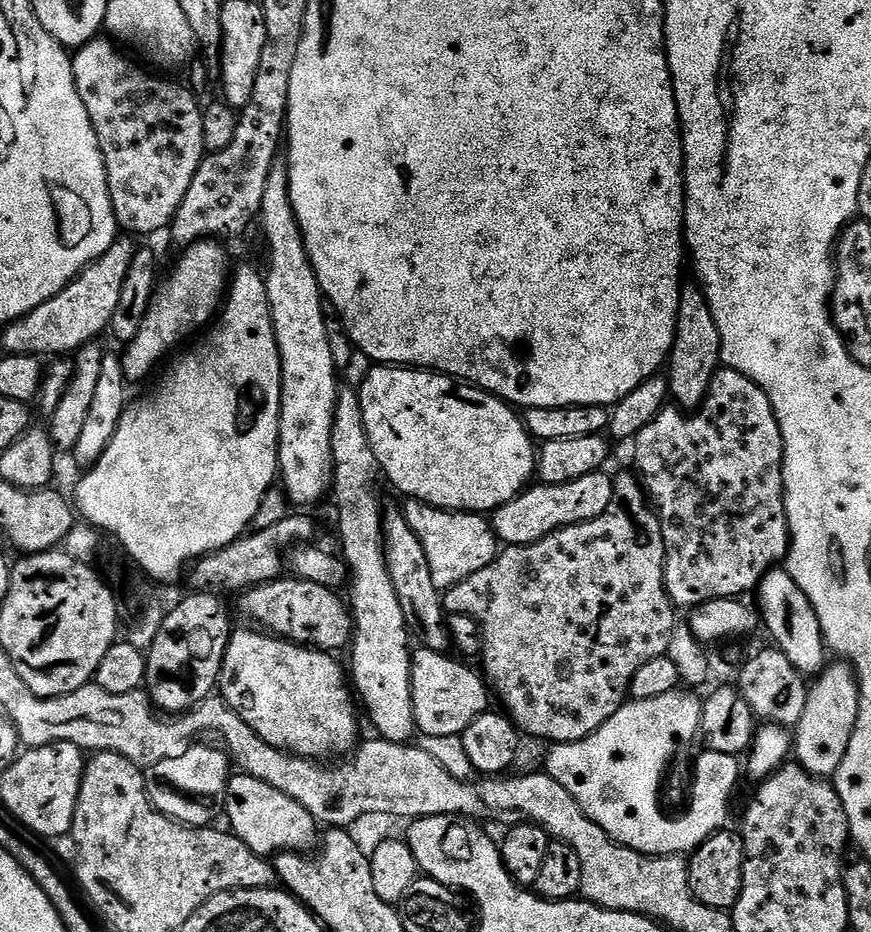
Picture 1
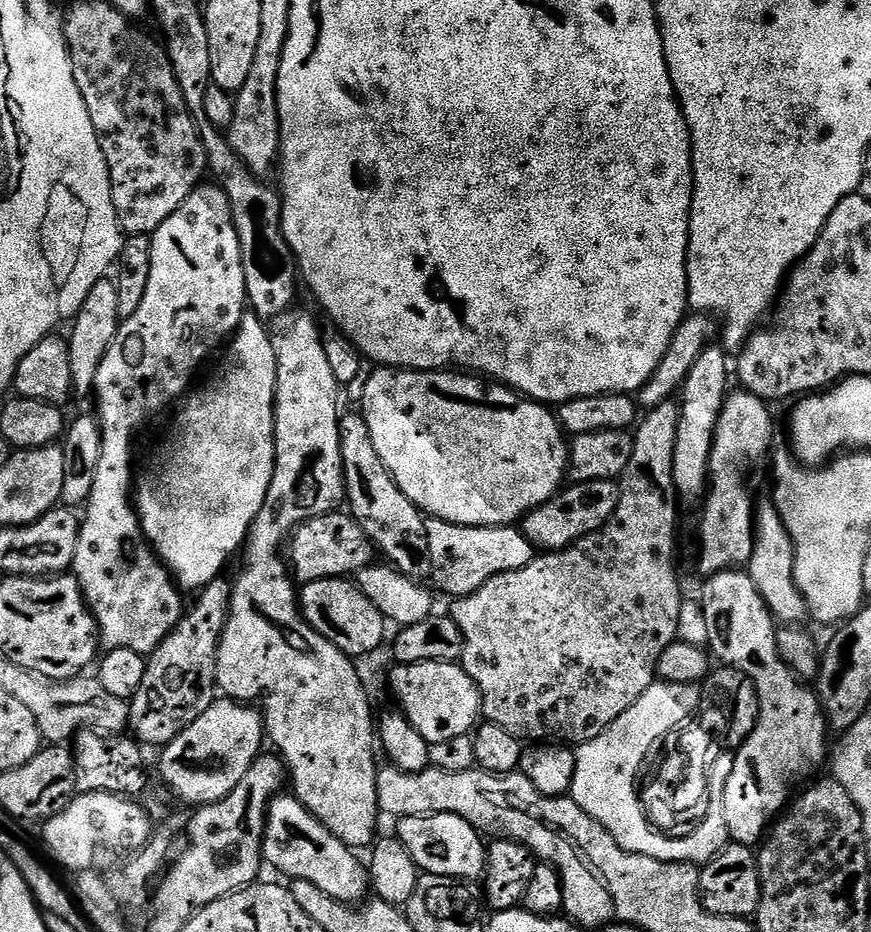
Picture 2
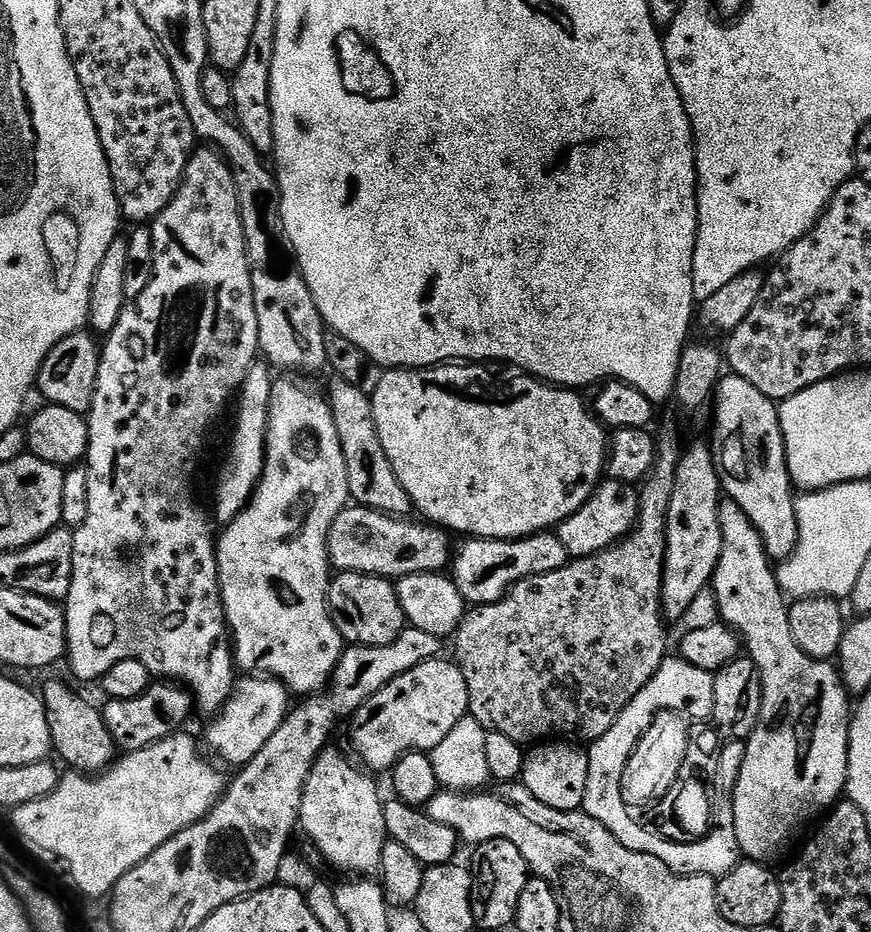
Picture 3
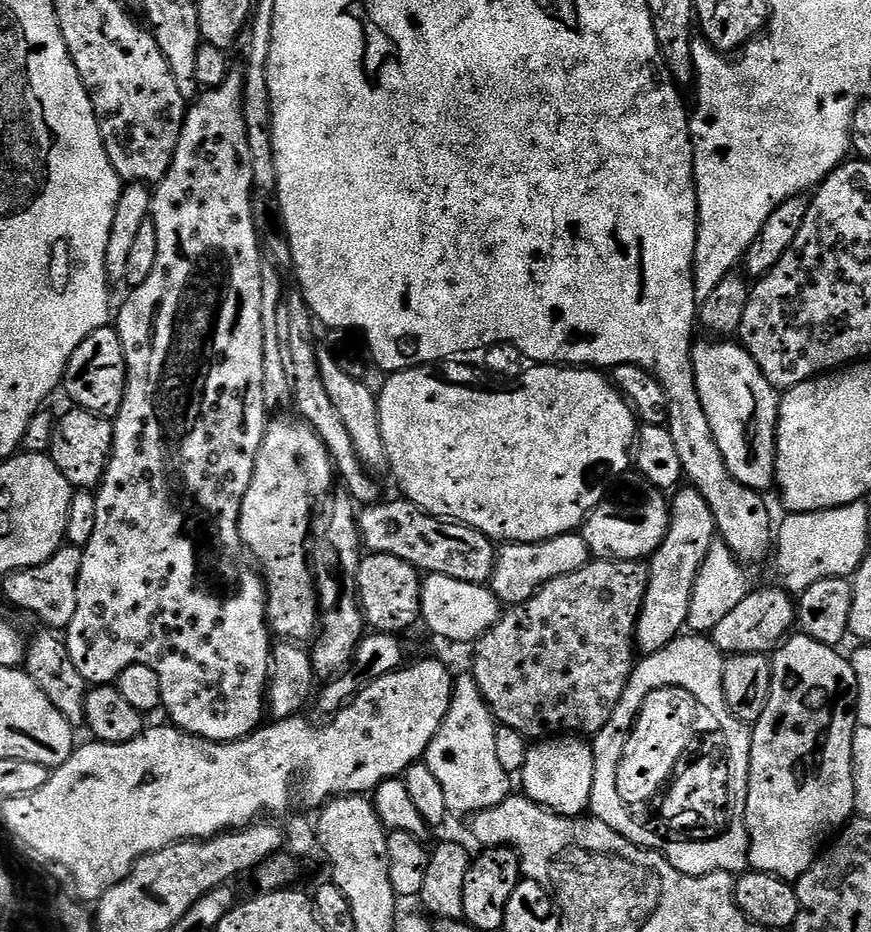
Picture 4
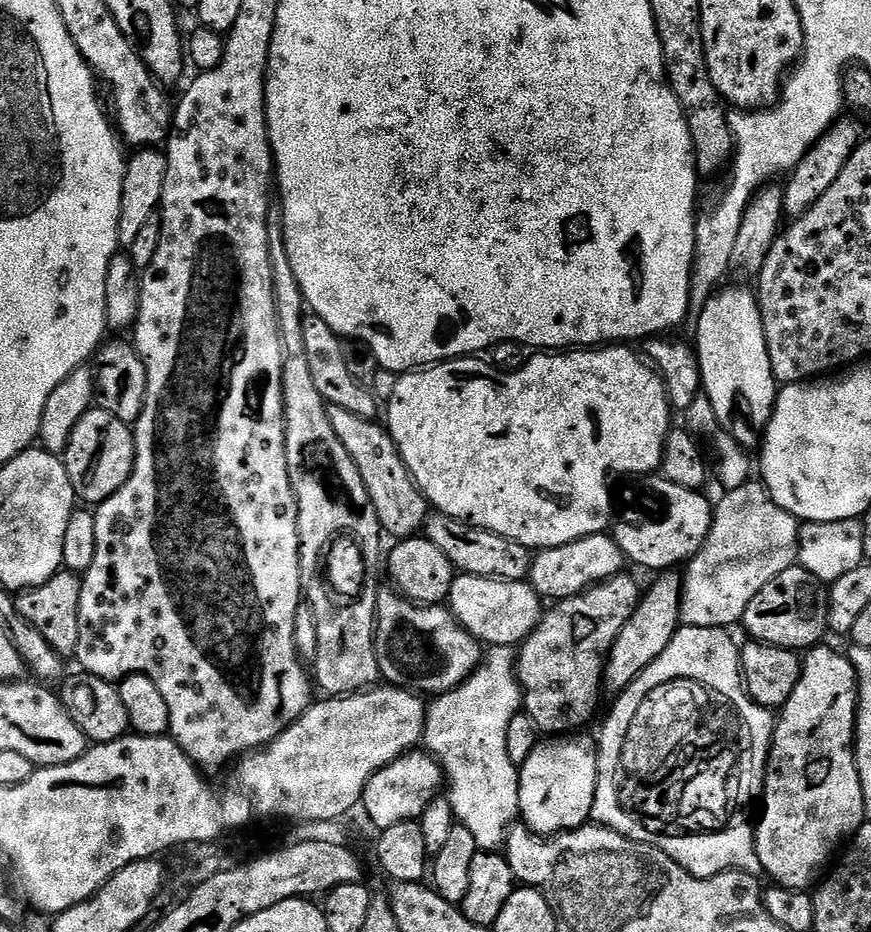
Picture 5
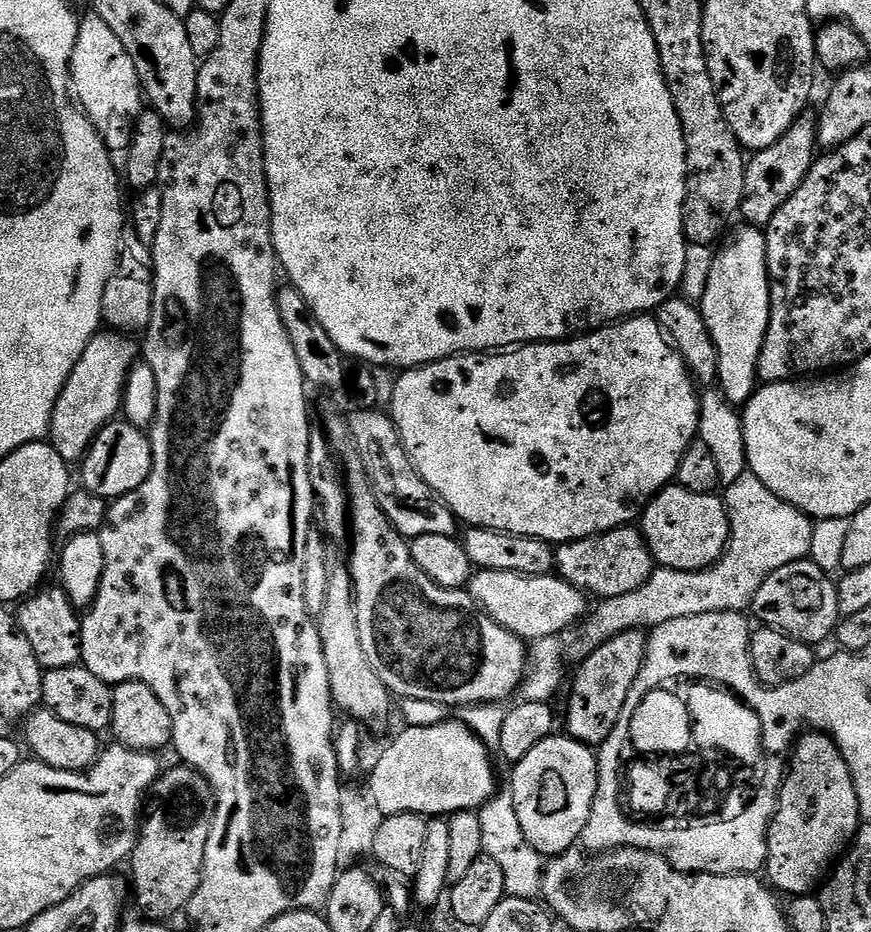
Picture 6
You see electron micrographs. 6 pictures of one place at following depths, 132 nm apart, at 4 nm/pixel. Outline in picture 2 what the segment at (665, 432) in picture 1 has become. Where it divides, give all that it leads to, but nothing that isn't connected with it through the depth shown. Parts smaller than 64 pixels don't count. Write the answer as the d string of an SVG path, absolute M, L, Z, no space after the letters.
M743 390L729 391L724 398L724 409L718 418L718 426L712 443L712 453L708 463L710 487L706 493L704 504L704 521L700 524L700 568L705 577L719 572L740 570L747 565L756 545L756 509L752 504L752 492L748 489L748 467L755 460L767 457L773 451L772 444L772 412L769 405L752 392Z

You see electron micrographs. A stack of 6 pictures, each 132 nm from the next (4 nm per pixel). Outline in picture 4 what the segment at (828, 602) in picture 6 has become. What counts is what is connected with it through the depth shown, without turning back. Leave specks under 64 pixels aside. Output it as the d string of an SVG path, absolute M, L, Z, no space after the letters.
M764 588L761 592L749 591L748 596L742 598L742 602L738 602L738 606L734 606L734 610L730 610L730 614L726 614L726 618L722 618L722 622L718 622L718 626L712 628L710 638L718 650L728 656L771 653L793 631L791 628L794 628L798 620L796 605L797 601L793 597L791 600L780 588Z

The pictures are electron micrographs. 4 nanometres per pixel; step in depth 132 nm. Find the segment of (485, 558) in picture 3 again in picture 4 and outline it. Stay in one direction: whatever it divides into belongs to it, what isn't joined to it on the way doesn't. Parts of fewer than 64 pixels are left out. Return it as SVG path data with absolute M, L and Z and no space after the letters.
M579 531L567 532L533 544L508 542L497 551L490 587L492 593L499 598L501 605L521 604L554 578L574 574L574 570L582 570L582 566L586 566L592 559L592 551L586 546L583 535Z

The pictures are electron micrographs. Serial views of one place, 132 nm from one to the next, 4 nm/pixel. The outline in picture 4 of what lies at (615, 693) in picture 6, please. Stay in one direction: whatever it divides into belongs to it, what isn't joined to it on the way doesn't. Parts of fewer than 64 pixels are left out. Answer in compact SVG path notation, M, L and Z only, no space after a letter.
M695 486L681 487L671 497L670 507L668 533L660 548L650 557L648 589L636 623L635 645L644 656L662 650L685 631L698 570L702 570L702 562L706 562L710 546L718 540L714 514L710 514L706 498L702 498Z

